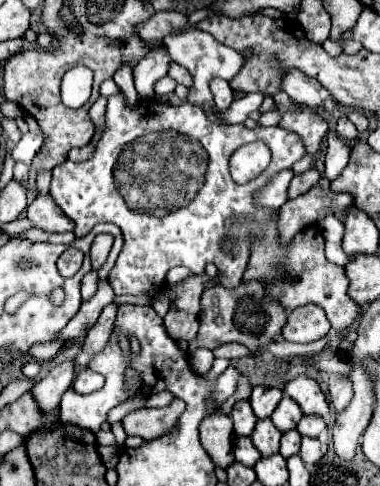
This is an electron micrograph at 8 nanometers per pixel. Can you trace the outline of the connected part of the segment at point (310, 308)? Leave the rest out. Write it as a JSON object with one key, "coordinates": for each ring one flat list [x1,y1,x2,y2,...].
{"coordinates":[[309,303,289,311,287,325,283,327,283,337,293,343,311,343,325,337,329,329,331,325,327,323,325,311]]}

